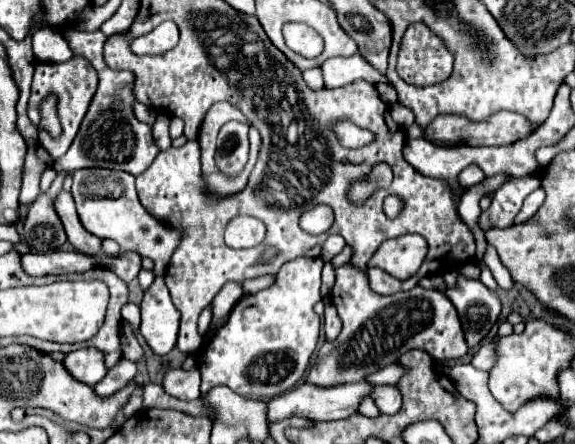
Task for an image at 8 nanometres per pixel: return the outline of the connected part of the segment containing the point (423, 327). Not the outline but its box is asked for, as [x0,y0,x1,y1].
[310,265,468,387]

